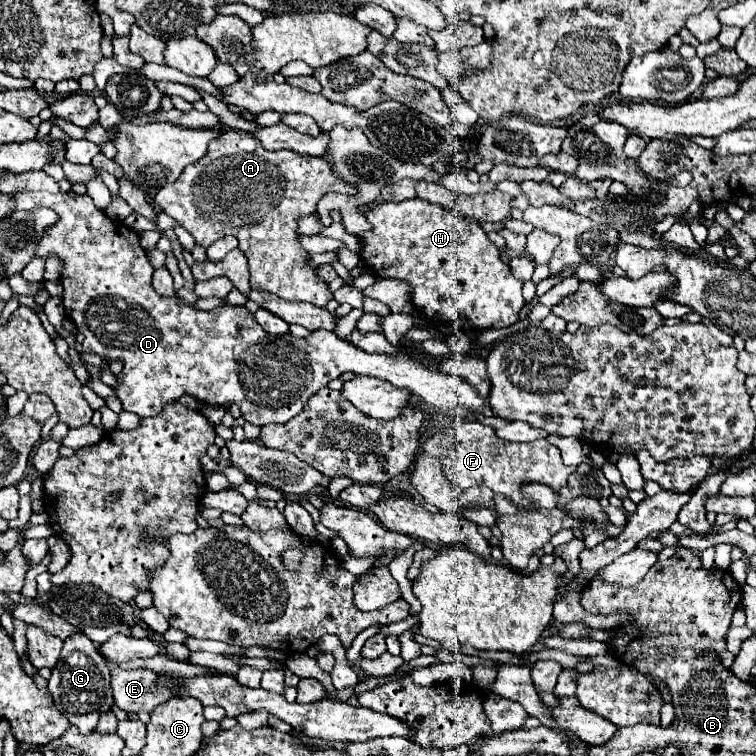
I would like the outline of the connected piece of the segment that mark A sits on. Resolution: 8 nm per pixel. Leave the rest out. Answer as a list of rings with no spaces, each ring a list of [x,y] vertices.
[[[224,131],[210,141],[208,153],[200,161],[154,195],[154,205],[174,217],[204,249],[214,243],[214,237],[234,235],[248,259],[252,289],[274,293],[286,301],[308,301],[324,307],[332,293],[316,277],[314,267],[306,265],[308,253],[296,241],[296,219],[314,213],[316,203],[328,191],[346,195],[358,192],[332,173],[324,157],[266,151],[252,133]]]

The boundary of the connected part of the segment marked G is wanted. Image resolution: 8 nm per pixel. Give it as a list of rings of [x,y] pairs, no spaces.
[[[76,633],[64,641],[60,661],[52,669],[52,677],[48,681],[48,691],[54,699],[56,709],[70,721],[70,725],[76,725],[80,733],[94,731],[100,713],[108,713],[112,709],[114,697],[110,687],[108,663],[84,633]]]

